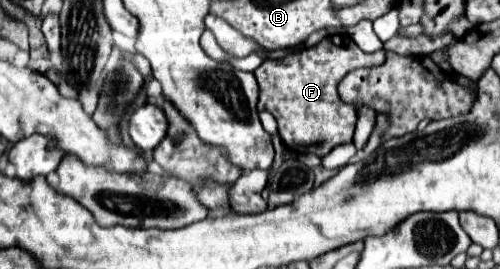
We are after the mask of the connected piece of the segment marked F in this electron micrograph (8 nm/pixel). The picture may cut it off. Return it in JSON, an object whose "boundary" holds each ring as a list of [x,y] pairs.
{"boundary":[[[329,35],[315,47],[303,49],[301,53],[291,53],[283,59],[273,59],[273,61],[263,61],[253,73],[259,83],[259,111],[269,111],[279,127],[279,135],[285,143],[285,147],[293,153],[313,153],[317,157],[325,157],[329,151],[333,151],[337,145],[345,145],[353,141],[353,131],[355,131],[355,107],[351,103],[341,101],[337,93],[339,81],[353,69],[361,67],[377,67],[385,61],[385,51],[375,51],[375,53],[363,53],[355,41],[349,35]]]}

